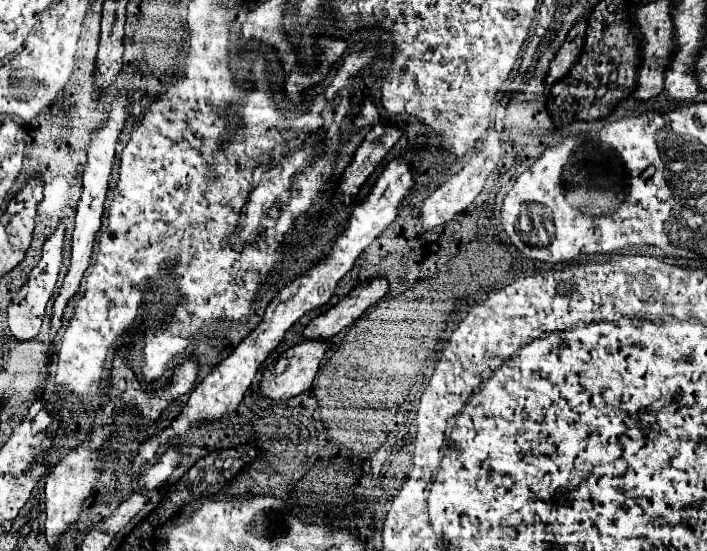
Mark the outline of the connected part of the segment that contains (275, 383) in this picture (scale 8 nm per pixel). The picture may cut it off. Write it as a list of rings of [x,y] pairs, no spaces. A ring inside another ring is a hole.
[[[306,339],[300,345],[286,349],[276,361],[272,361],[272,365],[268,365],[264,369],[262,379],[260,379],[260,389],[258,389],[260,395],[266,399],[272,399],[272,401],[286,401],[290,397],[296,397],[298,393],[310,389],[314,375],[318,371],[318,363],[326,349],[328,349],[328,341],[320,343],[320,341],[312,341],[312,339]]]

